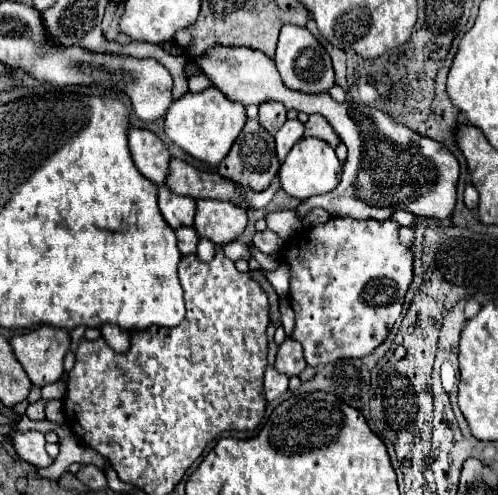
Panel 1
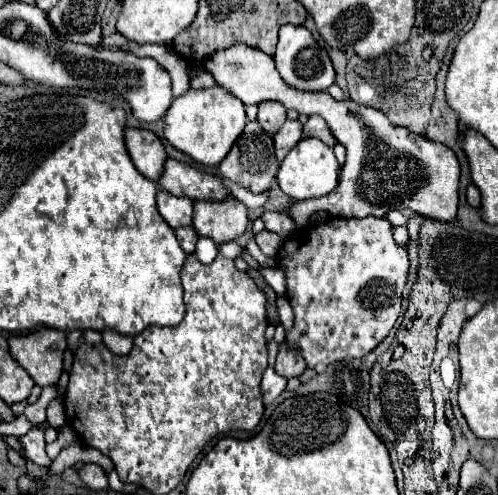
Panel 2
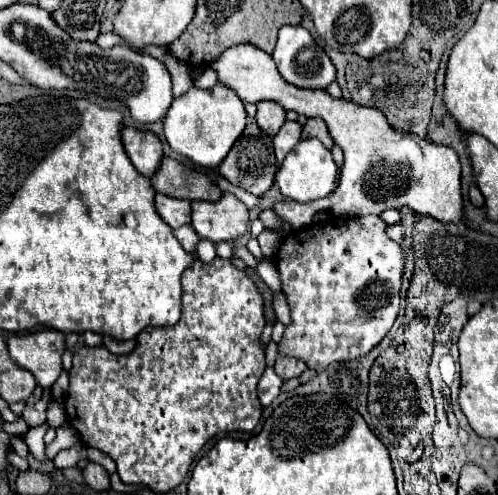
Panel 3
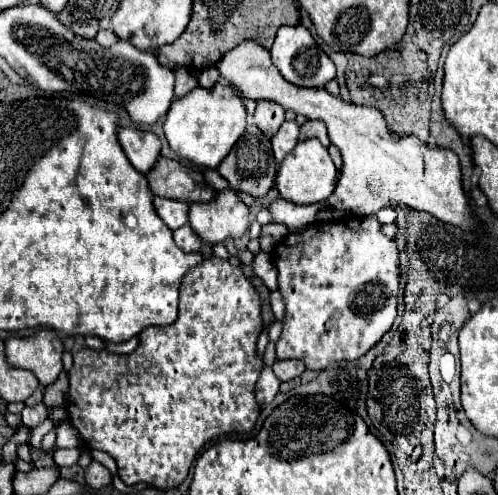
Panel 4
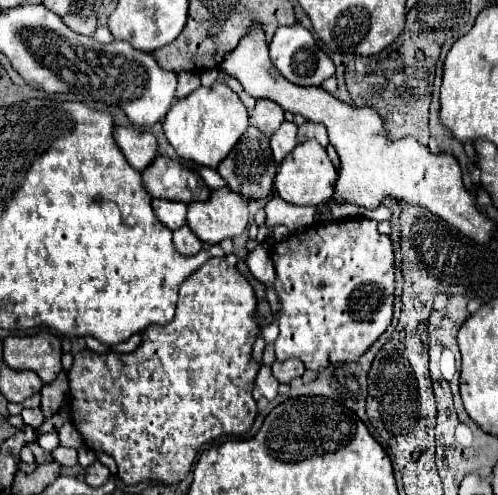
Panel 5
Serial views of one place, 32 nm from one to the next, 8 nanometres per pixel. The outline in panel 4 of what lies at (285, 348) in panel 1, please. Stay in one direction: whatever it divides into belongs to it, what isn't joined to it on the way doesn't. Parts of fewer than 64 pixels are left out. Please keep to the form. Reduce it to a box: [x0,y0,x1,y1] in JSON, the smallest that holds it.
[272,360,306,382]

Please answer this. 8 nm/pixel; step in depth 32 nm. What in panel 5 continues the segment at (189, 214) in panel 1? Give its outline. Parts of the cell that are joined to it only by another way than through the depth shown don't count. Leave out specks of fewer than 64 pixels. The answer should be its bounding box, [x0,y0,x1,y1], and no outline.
[152,200,186,230]

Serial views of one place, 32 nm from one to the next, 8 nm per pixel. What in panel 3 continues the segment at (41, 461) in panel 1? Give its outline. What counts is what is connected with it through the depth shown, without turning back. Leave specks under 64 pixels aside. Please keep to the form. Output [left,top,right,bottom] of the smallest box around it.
[24,424,50,460]

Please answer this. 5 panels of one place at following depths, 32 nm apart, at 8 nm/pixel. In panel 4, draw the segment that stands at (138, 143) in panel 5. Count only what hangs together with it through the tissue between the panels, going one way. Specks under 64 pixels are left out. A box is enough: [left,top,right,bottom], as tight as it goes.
[118,128,160,174]

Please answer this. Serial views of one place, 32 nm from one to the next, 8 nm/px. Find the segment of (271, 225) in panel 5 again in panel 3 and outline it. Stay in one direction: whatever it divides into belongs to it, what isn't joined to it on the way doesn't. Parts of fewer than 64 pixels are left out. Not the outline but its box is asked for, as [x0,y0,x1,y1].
[210,42,466,230]

